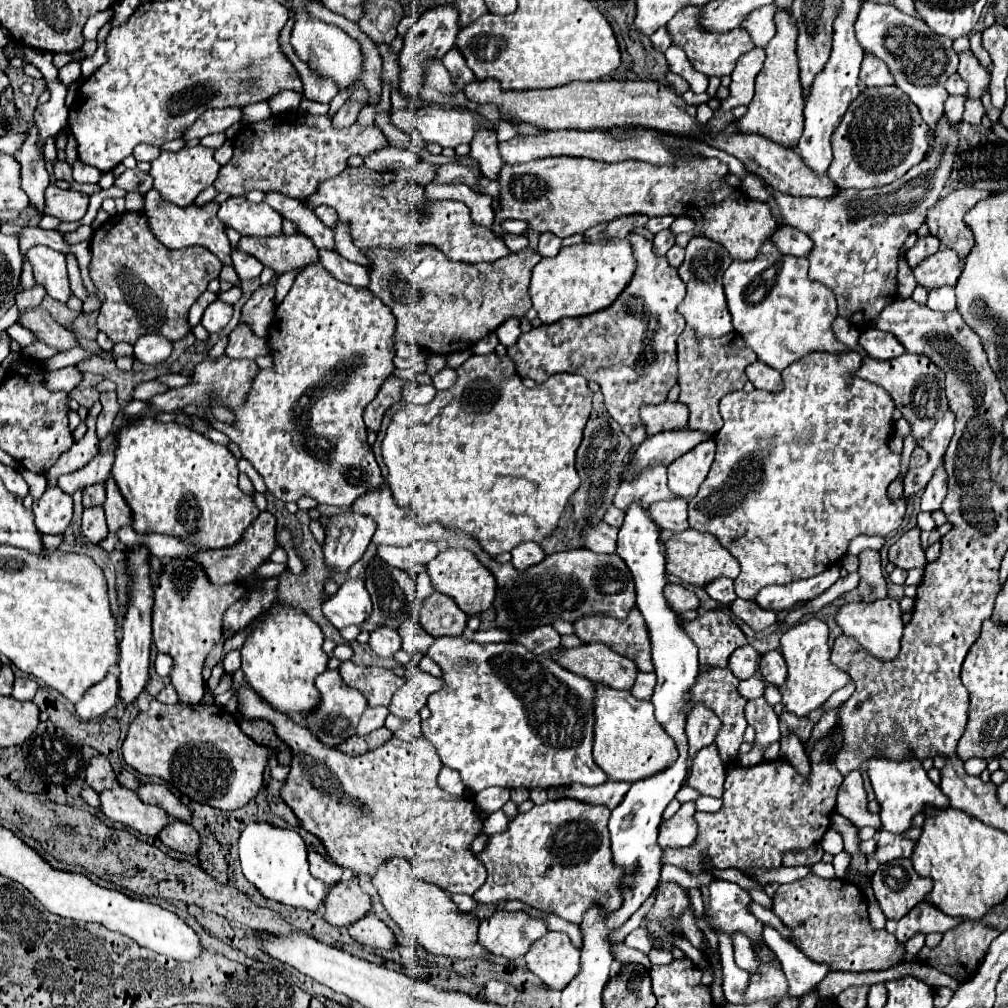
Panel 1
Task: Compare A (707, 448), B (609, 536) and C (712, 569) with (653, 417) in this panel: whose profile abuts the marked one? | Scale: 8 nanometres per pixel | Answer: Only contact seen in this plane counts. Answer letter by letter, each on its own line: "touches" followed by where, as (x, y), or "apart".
A: apart
B: apart
C: apart

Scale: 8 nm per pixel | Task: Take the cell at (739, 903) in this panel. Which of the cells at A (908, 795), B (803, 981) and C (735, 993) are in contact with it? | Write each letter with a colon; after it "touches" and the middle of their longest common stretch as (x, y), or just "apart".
A: apart
B: touches (762, 931)
C: touches (725, 933)

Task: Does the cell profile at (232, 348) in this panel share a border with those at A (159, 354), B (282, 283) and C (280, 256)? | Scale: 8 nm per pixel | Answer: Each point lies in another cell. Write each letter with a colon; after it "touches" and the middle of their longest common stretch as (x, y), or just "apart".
A: apart
B: apart
C: apart

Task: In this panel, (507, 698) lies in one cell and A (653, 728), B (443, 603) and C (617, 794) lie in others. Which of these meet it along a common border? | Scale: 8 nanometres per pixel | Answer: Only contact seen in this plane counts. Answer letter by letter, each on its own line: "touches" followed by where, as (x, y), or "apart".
A: touches (593, 735)
B: touches (448, 635)
C: touches (585, 786)

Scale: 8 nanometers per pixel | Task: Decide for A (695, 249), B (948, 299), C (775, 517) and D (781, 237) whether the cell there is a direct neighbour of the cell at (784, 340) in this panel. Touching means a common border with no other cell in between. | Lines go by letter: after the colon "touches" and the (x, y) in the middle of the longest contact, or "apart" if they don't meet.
A: touches (730, 315)
B: apart
C: touches (816, 351)
D: touches (785, 253)

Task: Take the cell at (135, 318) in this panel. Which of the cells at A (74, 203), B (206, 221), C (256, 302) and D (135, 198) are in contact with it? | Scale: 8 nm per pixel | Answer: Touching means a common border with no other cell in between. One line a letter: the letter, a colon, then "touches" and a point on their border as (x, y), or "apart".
A: apart
B: touches (178, 248)
C: apart
D: touches (133, 211)

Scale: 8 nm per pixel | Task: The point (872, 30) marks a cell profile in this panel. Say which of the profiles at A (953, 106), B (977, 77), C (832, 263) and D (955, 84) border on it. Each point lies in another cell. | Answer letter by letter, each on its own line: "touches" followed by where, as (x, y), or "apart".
A: touches (943, 105)
B: touches (958, 62)
C: touches (937, 126)
D: touches (944, 84)

